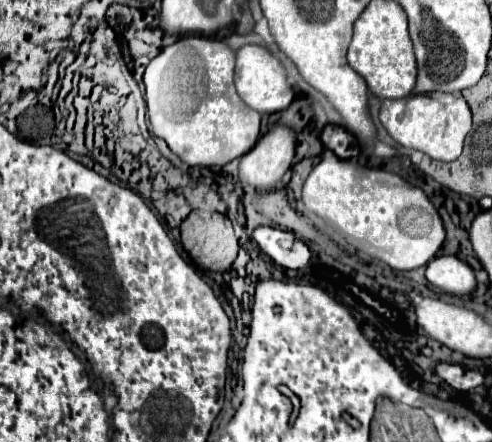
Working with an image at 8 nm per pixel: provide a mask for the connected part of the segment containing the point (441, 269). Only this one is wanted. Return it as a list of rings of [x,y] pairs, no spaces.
[[[444,255],[430,261],[426,265],[426,279],[452,295],[468,295],[476,289],[472,267],[454,255]]]

